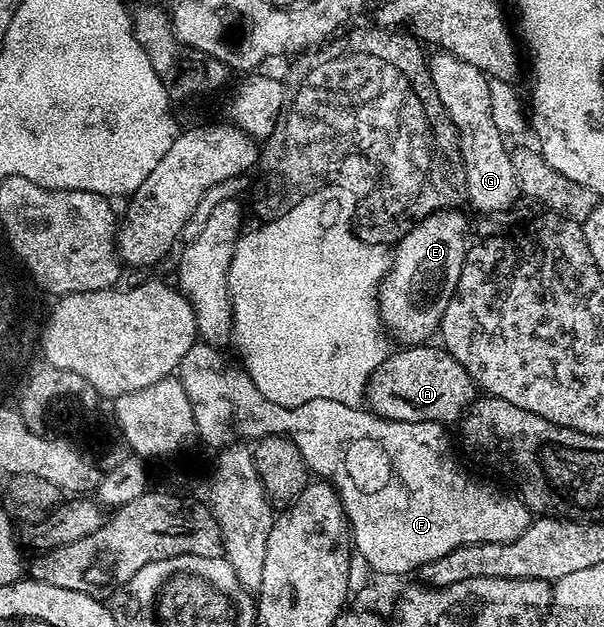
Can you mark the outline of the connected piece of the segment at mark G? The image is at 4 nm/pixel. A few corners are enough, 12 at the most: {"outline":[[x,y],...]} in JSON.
{"outline":[[451,53],[430,81],[455,125],[475,212],[520,197],[488,77]]}

